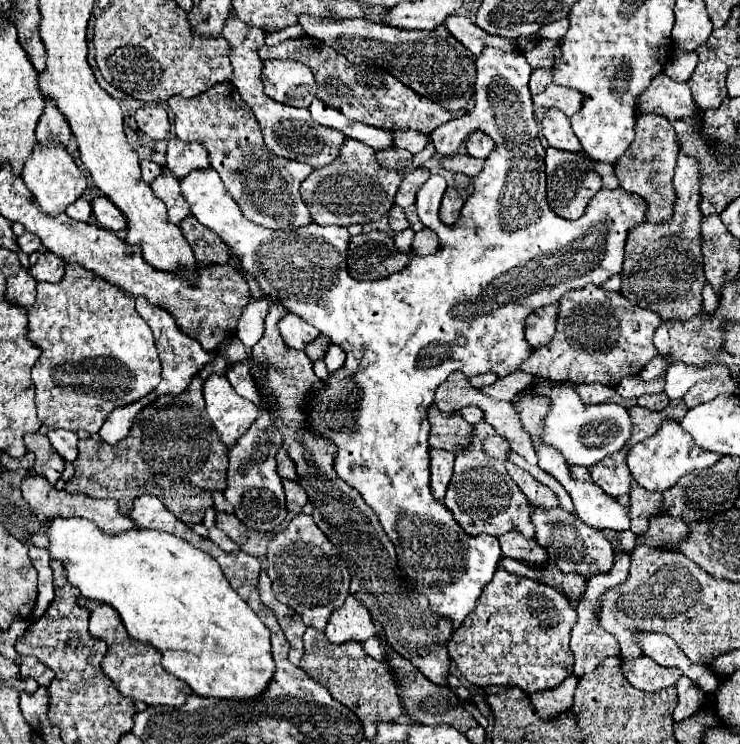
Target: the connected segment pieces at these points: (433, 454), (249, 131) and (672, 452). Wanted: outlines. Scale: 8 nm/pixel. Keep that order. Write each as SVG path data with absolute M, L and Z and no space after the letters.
M430 449L430 471L432 471L430 489L436 501L442 501L446 495L446 487L452 479L452 467L454 467L454 455L442 449Z
M218 83L206 93L184 99L174 95L168 101L174 113L174 133L180 141L202 143L208 149L210 165L220 175L228 193L234 197L244 217L268 227L294 231L310 225L312 217L300 197L300 183L314 171L306 163L276 157L262 141L262 131L250 107L242 101L232 83Z
M666 421L656 431L656 435L652 435L652 437L648 437L648 439L644 439L644 441L630 447L626 463L630 467L632 477L638 481L638 485L642 485L648 491L662 493L662 491L670 489L680 477L688 475L694 469L706 469L706 467L714 465L718 459L720 459L718 453L700 449L692 441L692 437L676 421Z

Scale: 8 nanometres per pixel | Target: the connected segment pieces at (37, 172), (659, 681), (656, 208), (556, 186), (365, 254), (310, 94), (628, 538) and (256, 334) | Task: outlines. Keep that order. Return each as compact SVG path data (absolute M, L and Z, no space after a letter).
M56 139L36 143L34 153L24 163L22 179L24 179L26 187L32 191L38 205L41 205L44 211L48 209L49 212L56 213L64 211L64 205L68 207L68 201L74 203L76 199L80 199L82 193L86 191L86 183L88 183L84 171L74 163L74 159L68 153L66 145L62 145Z
M650 657L620 661L620 667L628 683L634 683L636 689L650 691L650 693L672 687L682 677L682 673L676 667L662 667L654 663L654 659Z
M640 114L636 119L636 139L626 149L626 153L616 161L616 177L620 187L628 193L636 193L646 199L646 221L648 223L666 223L672 217L674 189L672 177L678 159L678 143L674 127L661 115Z
M554 147L546 149L546 197L550 203L550 209L562 217L562 219L578 219L584 215L588 201L602 189L602 179L596 173L590 173L592 161L588 155L574 155L568 151L558 151Z
M382 231L362 233L352 237L348 243L346 269L350 277L362 281L376 281L390 277L396 271L402 271L410 261L410 255L404 255L396 249L394 239Z
M292 59L262 61L264 93L290 107L308 107L316 97L316 83L312 71Z
M630 530L616 531L615 538L626 552L632 551L636 546L636 535Z
M250 299L250 303L246 305L236 327L236 337L242 343L256 343L262 337L262 315L266 315L266 305L268 303L264 299L258 299L256 303L254 299Z

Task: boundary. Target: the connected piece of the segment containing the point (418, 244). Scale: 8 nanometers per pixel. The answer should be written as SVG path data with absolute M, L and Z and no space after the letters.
M422 229L414 235L412 241L412 249L416 255L430 255L434 251L438 251L438 237L432 229Z

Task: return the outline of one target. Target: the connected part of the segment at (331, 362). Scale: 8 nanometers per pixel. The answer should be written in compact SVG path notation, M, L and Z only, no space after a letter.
M330 343L328 353L326 353L326 357L324 357L324 363L326 363L328 371L330 371L330 373L338 371L338 369L344 365L344 359L346 359L346 353L344 353L344 351L342 351L338 345Z

